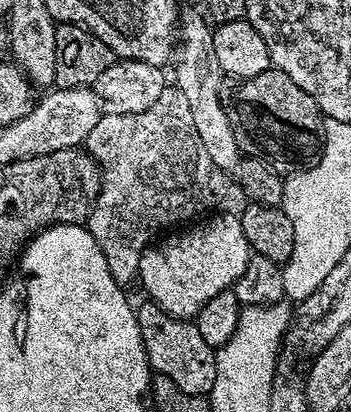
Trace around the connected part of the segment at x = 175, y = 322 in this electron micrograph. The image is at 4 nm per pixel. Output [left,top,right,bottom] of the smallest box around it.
[138,302,217,396]

